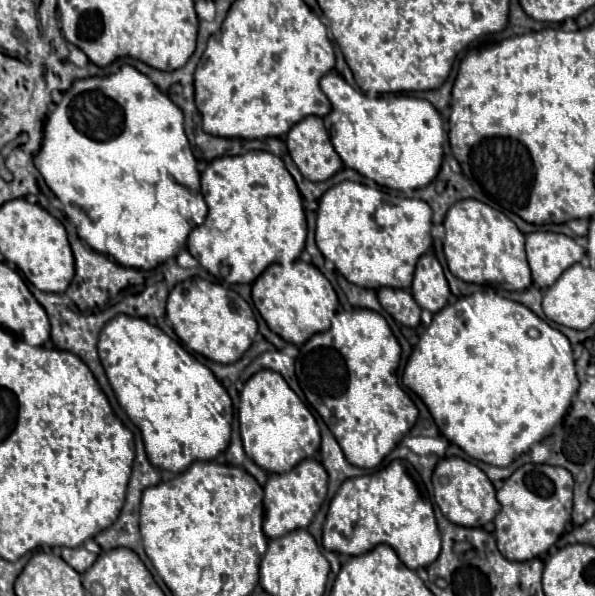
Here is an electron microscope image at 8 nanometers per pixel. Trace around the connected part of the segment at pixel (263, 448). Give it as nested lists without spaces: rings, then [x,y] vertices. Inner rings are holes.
[[[260,370],[244,384],[238,420],[246,454],[260,468],[266,468],[266,472],[290,472],[298,462],[312,458],[312,454],[320,448],[320,430],[316,418],[286,384],[286,380],[274,370]]]

